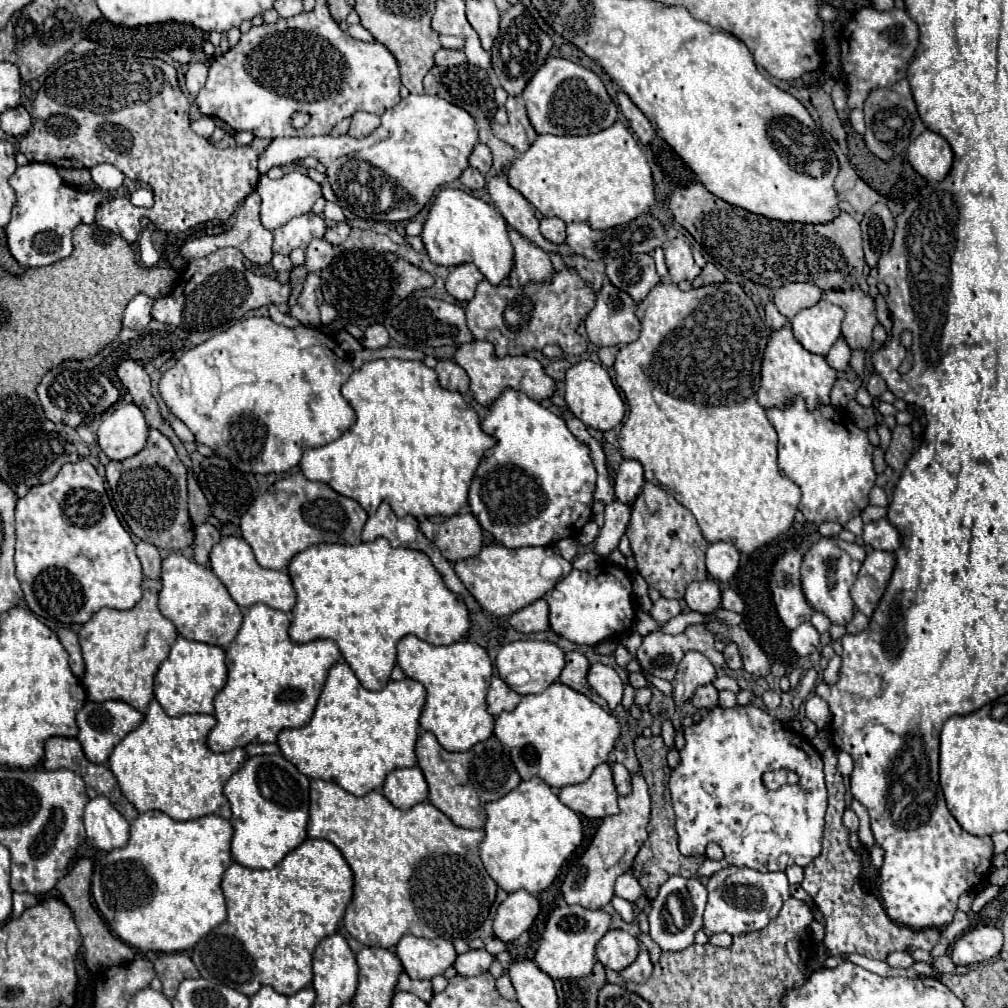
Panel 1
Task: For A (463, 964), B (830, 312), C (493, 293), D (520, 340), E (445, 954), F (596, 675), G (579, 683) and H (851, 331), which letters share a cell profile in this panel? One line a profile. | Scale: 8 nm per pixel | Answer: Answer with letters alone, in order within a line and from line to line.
A
B
C D
E
F
G
H

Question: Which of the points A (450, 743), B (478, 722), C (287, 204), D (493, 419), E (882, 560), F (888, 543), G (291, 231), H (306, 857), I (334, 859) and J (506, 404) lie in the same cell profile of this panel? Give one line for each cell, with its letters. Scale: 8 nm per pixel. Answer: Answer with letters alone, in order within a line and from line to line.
A B
C
D J
E
F
G
H I

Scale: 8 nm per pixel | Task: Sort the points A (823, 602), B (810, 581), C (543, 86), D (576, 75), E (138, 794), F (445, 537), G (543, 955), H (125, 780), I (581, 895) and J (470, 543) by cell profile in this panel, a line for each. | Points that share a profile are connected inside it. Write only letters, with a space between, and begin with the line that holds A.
A B
C D
E H
F J
G
I

